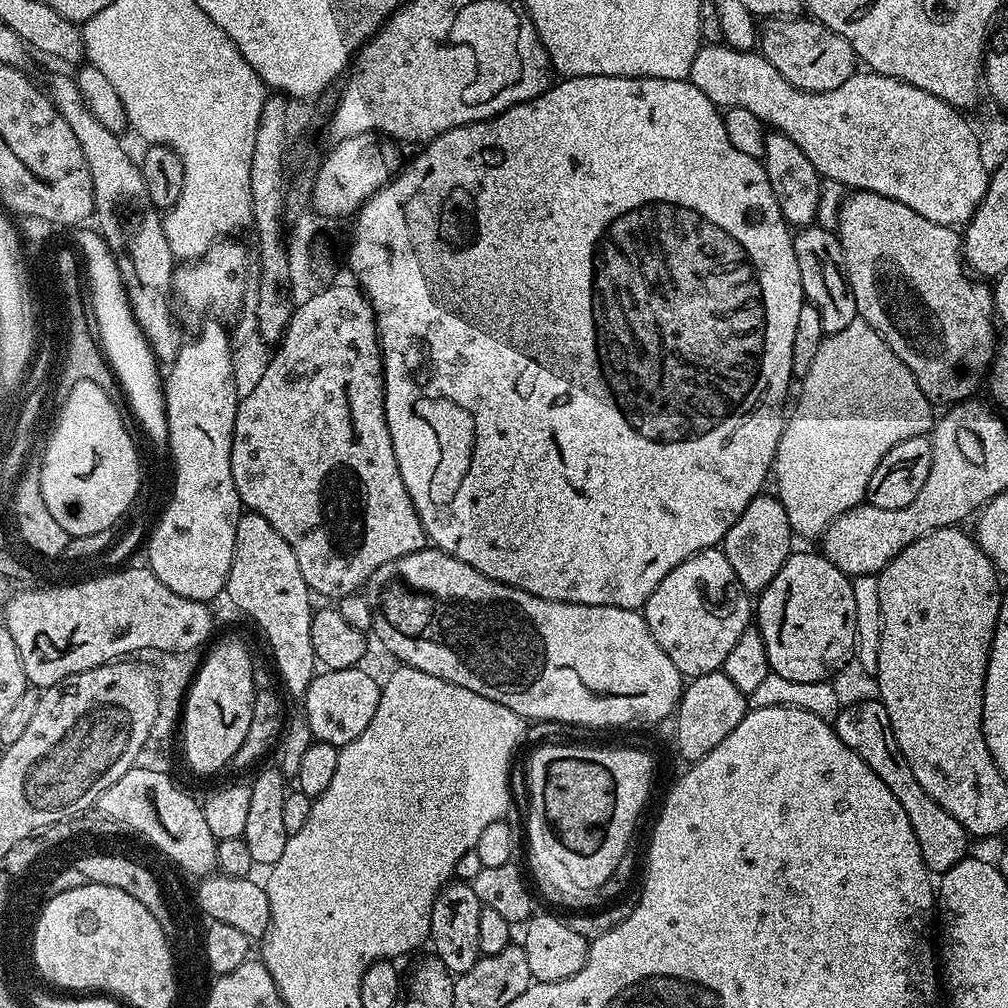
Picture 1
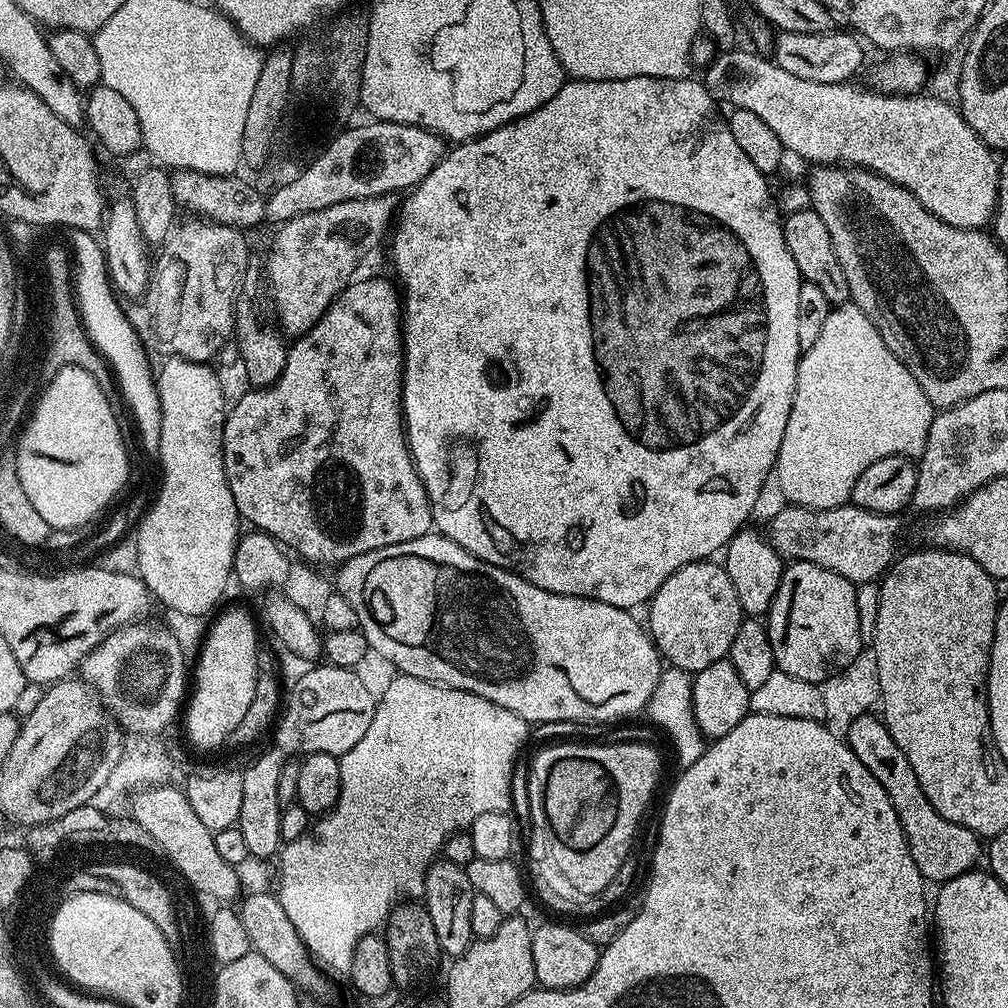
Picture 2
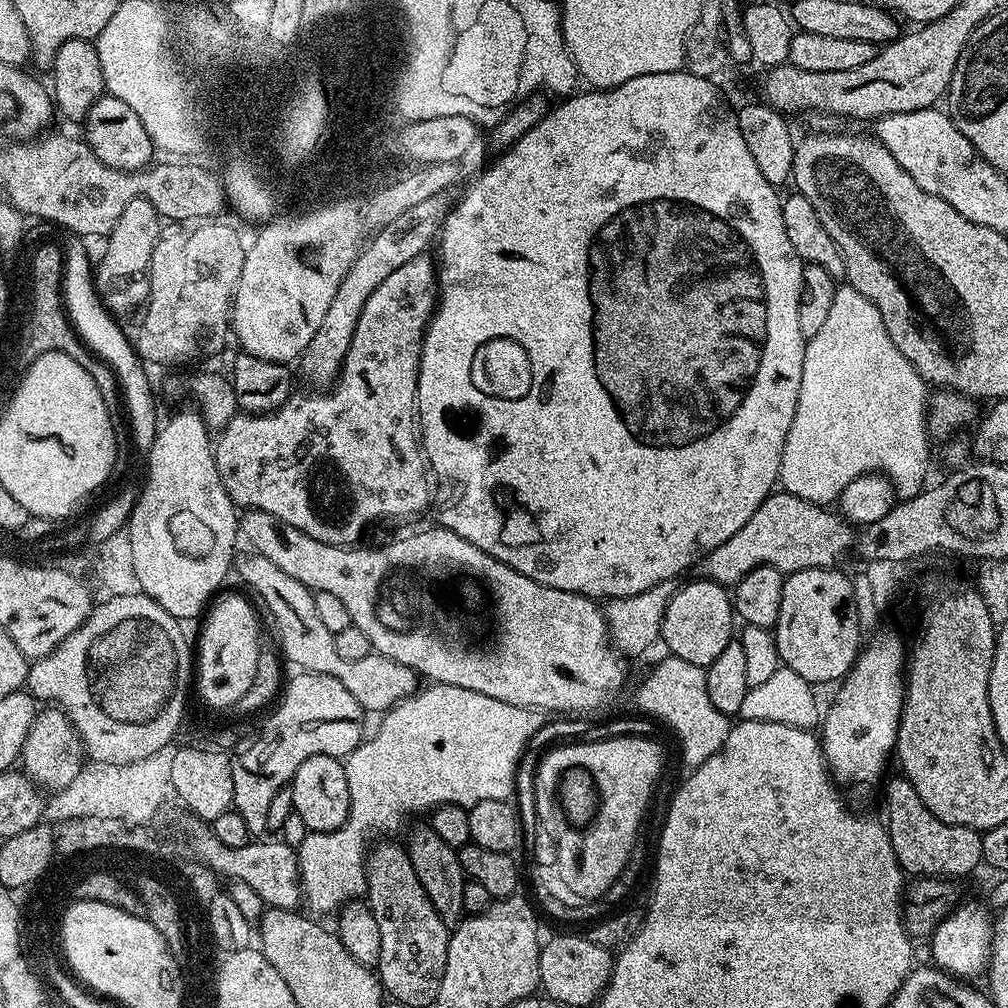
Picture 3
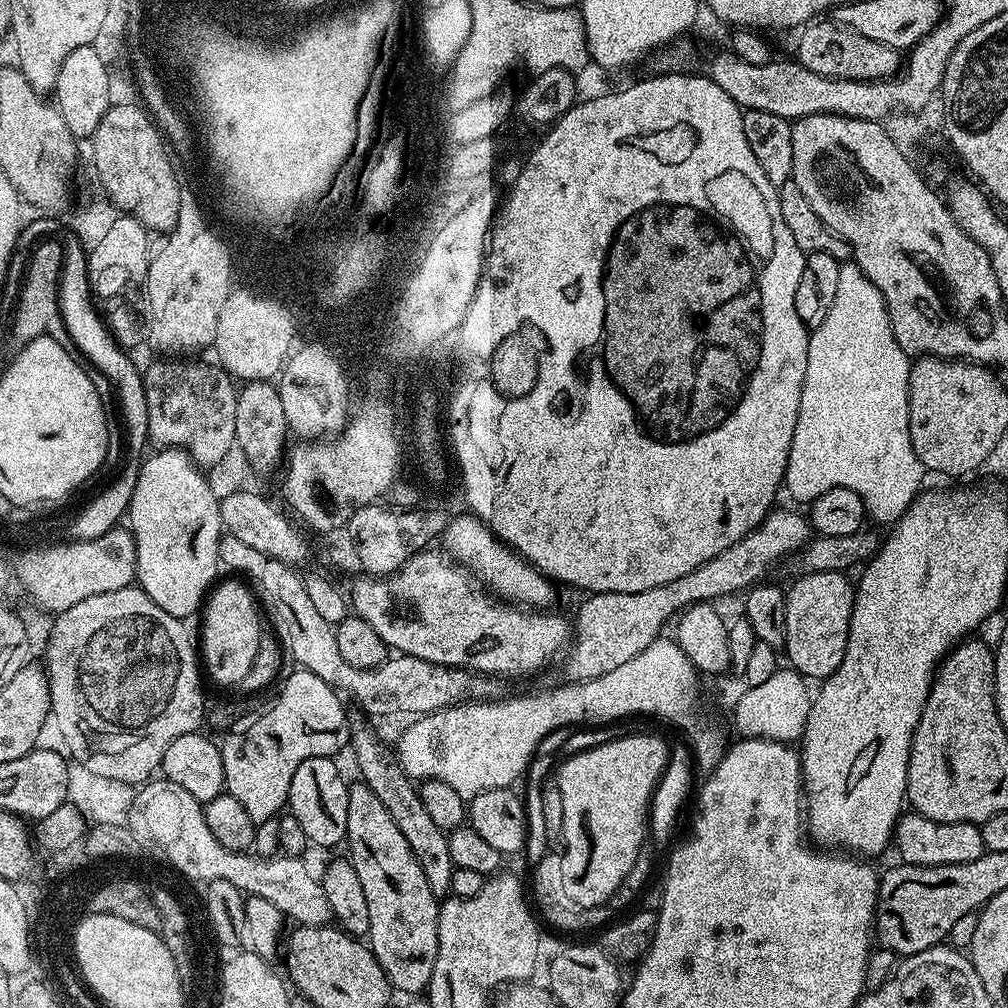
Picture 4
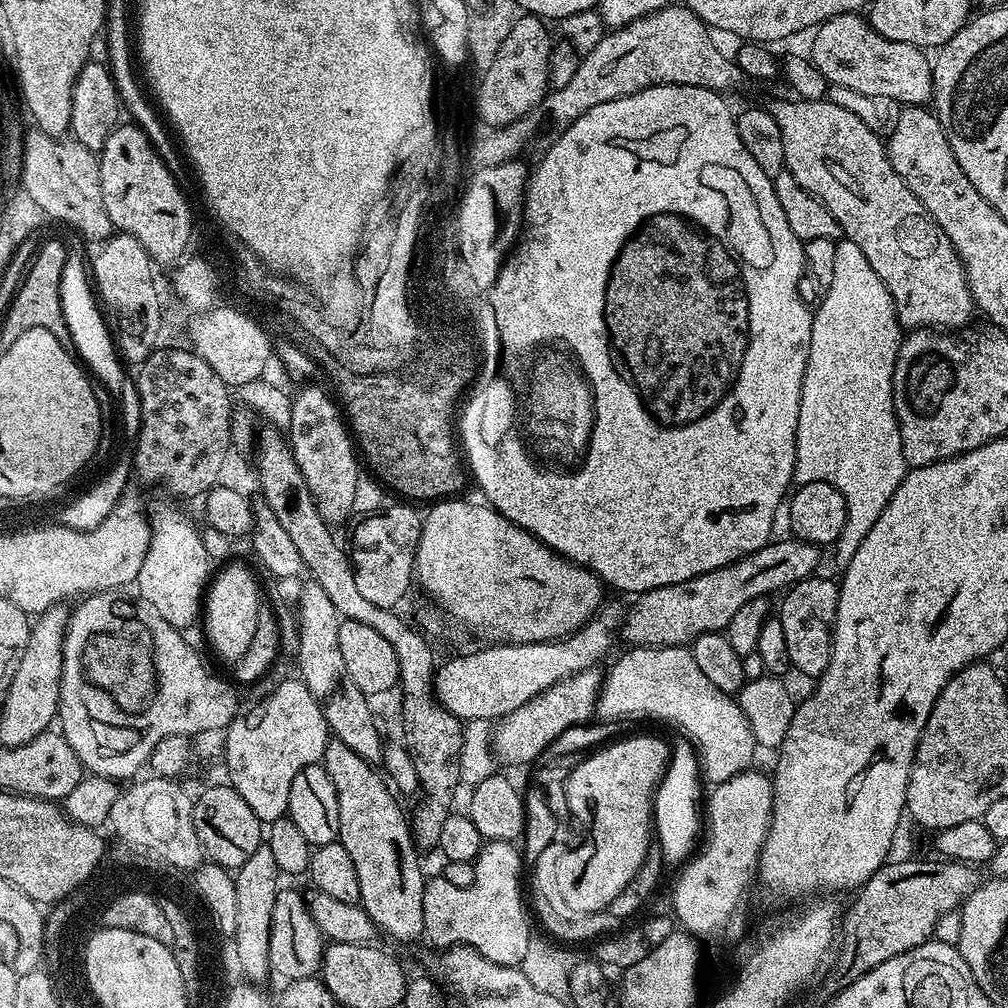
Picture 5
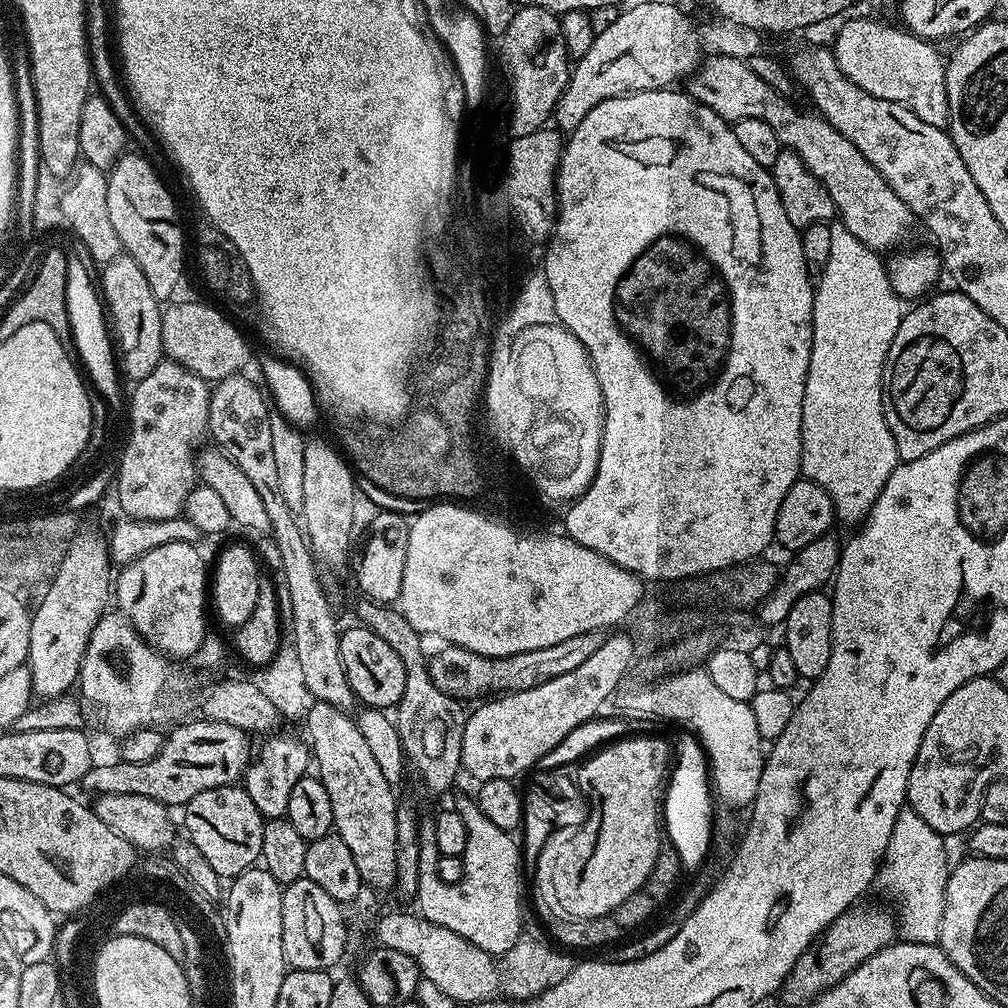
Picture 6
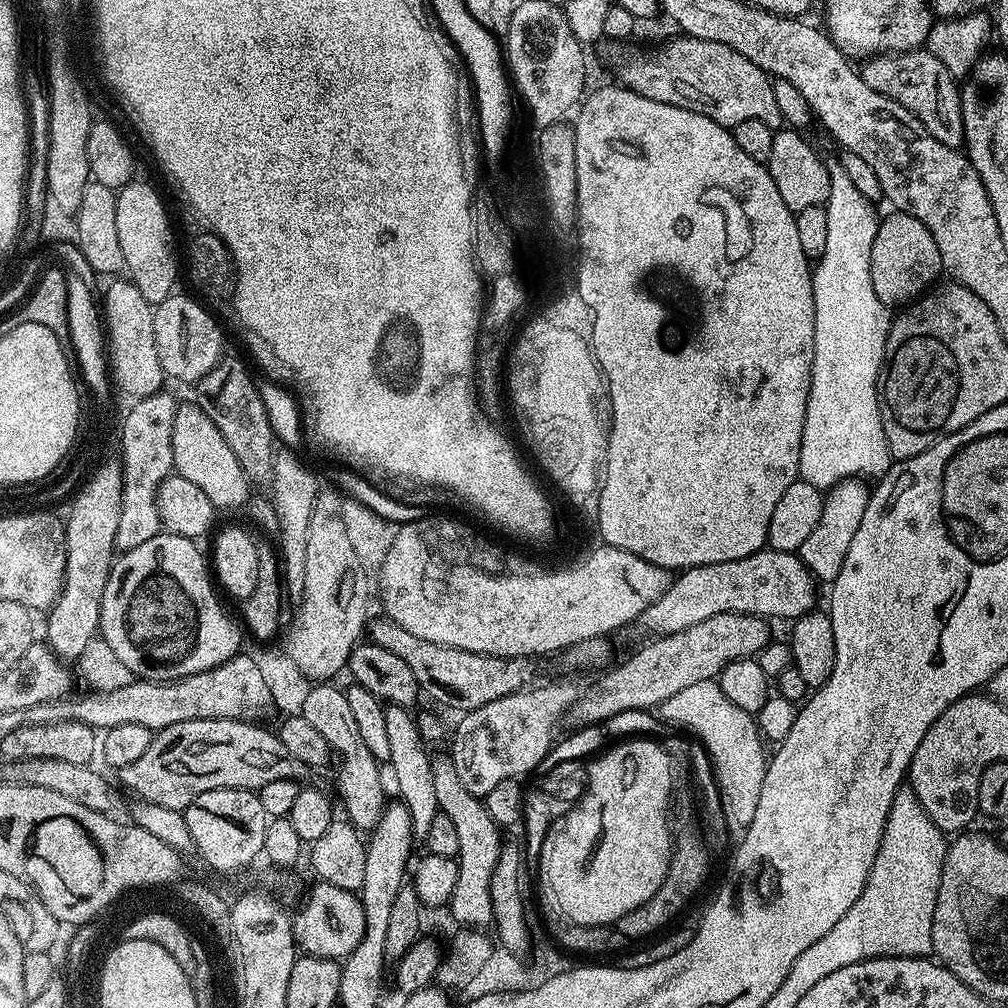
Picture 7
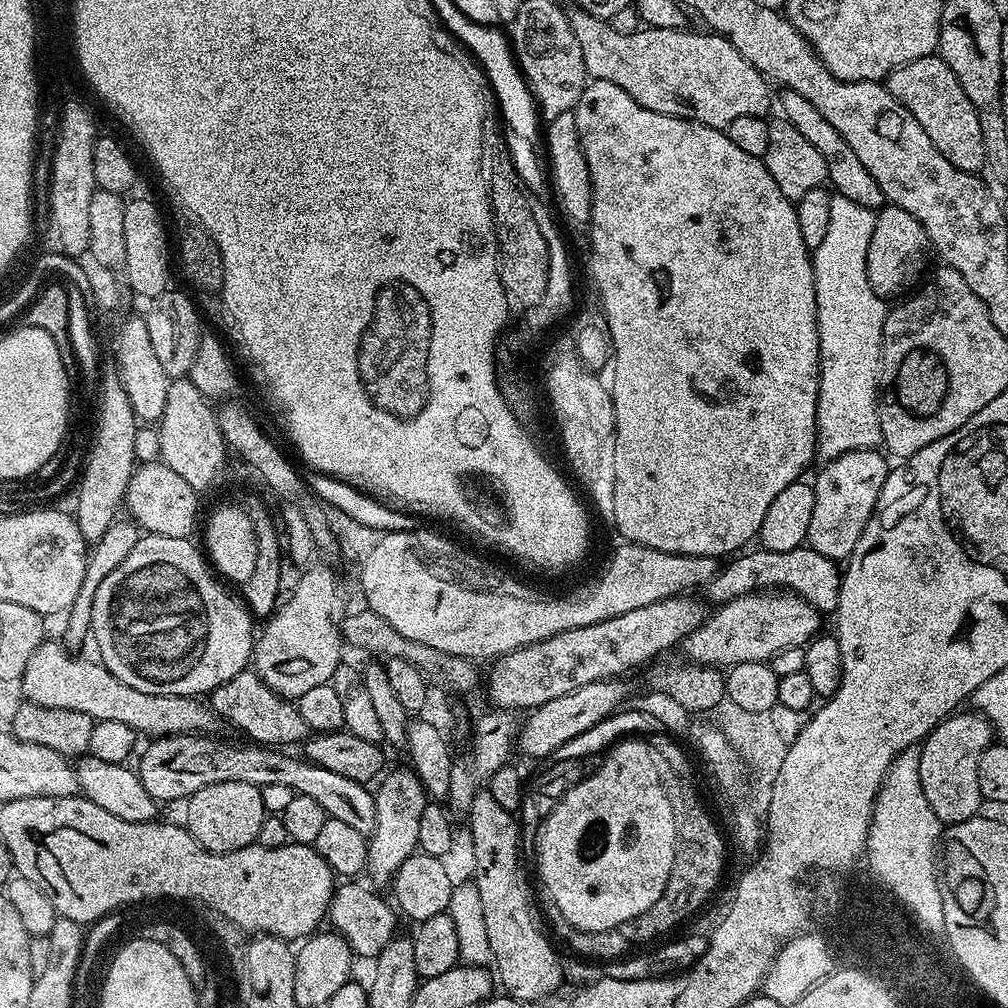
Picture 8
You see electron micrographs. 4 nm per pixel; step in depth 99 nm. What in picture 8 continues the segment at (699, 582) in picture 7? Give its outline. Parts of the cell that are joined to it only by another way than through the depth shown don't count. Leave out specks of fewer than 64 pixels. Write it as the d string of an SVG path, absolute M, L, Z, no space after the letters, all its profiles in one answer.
M807 546L785 552L766 550L762 547L757 547L755 551L745 551L743 554L729 559L725 563L729 564L725 568L723 565L717 571L716 577L706 586L706 592L713 600L713 605L725 604L751 592L787 590L794 593L795 596L801 596L806 602L810 602L810 606L814 606L822 614L835 613L842 575L841 565L837 561L826 558L822 554L818 554L818 550Z

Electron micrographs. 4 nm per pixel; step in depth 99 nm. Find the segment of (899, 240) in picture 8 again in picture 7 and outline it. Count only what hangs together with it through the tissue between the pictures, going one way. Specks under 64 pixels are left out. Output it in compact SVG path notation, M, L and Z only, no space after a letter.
M894 210L890 212L877 223L874 245L871 246L870 256L870 278L874 285L874 292L878 295L878 300L889 308L907 305L914 299L917 299L932 283L938 274L941 275L943 264L941 254L938 251L937 242L930 234L925 224L920 219L912 215L906 215L904 212Z

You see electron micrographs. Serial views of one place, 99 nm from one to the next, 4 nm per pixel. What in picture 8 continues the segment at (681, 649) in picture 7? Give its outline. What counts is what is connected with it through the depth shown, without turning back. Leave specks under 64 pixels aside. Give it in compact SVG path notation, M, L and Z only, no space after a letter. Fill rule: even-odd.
M787 590L751 592L719 605L715 611L682 642L691 663L731 666L755 660L768 662L782 650L804 648L821 631L822 613ZM620 678L590 682L590 686L570 690L562 694L562 698L550 698L550 702L531 709L518 728L519 751L521 748L528 756L547 758L552 751L558 750L560 746L565 746L566 742L598 725L623 705L620 703L624 700L624 682Z

